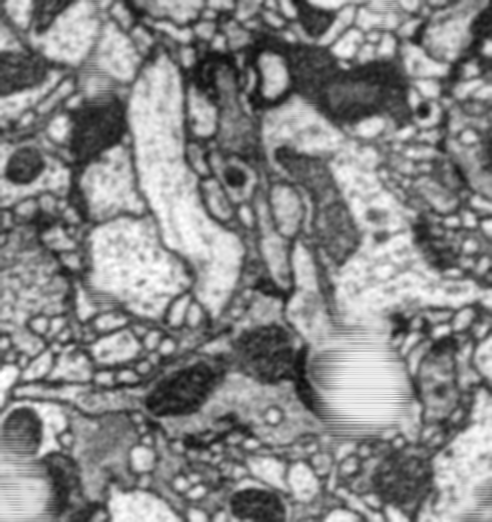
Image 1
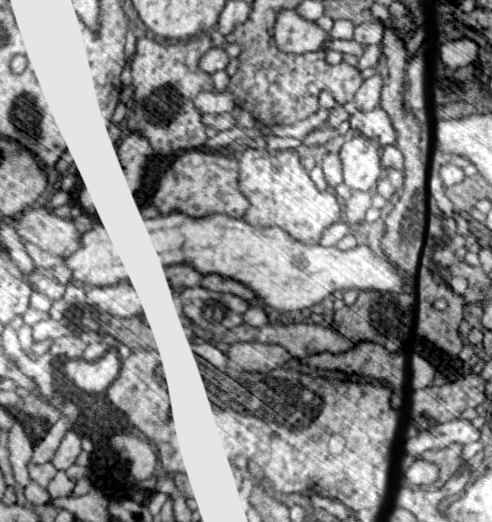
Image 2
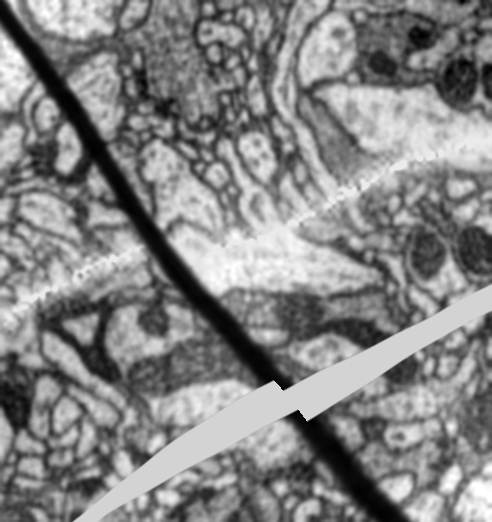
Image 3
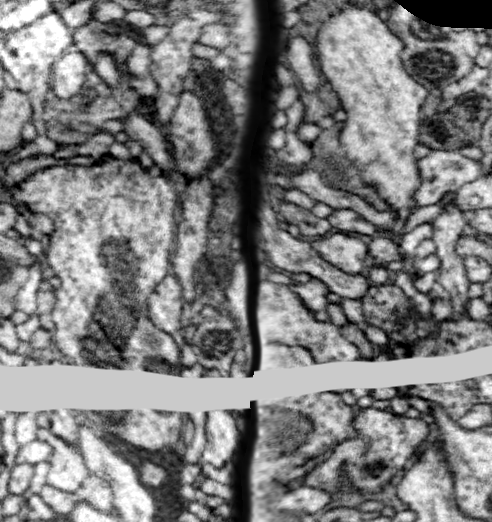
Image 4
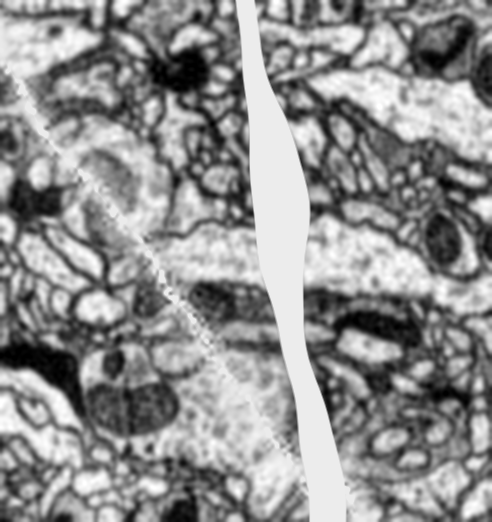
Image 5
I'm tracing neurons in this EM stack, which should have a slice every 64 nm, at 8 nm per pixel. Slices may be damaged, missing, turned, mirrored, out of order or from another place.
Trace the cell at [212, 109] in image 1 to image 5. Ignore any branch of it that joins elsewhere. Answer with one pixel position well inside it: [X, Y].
[97, 308]

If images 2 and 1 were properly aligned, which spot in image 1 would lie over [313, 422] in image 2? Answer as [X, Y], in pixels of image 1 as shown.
[359, 252]

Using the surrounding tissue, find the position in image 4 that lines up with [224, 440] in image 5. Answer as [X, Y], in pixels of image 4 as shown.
[90, 242]

